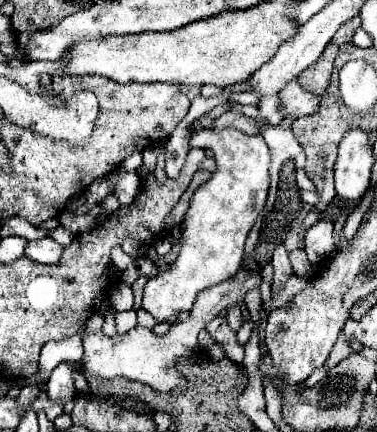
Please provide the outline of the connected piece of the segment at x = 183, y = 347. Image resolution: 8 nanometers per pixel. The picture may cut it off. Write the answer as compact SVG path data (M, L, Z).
M239 270L235 274L235 278L225 280L221 284L201 292L197 296L197 302L193 304L191 312L187 314L187 320L175 322L165 336L155 336L151 330L147 330L143 326L135 326L133 330L129 330L125 334L117 334L113 338L105 336L101 330L83 334L83 348L85 348L83 372L99 376L99 378L123 376L127 380L143 382L143 384L147 384L159 392L169 392L169 390L181 388L185 384L185 378L175 370L175 360L181 356L189 356L197 346L197 334L207 326L207 322L211 318L219 316L233 302L243 300L245 292L259 286L259 282L261 282L259 274Z

